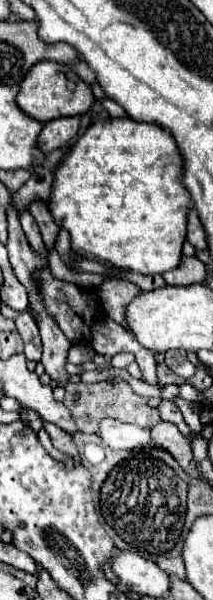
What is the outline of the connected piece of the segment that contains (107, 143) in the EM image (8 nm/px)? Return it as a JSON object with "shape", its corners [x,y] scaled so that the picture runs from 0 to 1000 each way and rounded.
{"shape":[[[610,195],[592,198],[488,198],[432,205],[404,222],[347,238],[347,245],[319,252],[329,258],[300,262],[300,268],[272,275],[272,285],[254,292],[254,308],[244,308],[244,338],[235,338],[235,355],[263,365],[263,372],[310,375],[310,382],[338,392],[338,418],[366,422],[394,432],[441,432],[469,438],[498,438],[545,448],[610,448],[667,458],[723,458],[723,455],[779,455],[798,448],[826,448],[854,438],[854,408],[873,402],[873,365],[883,352],[901,345],[901,332],[883,315],[854,305],[854,288],[864,288],[864,268],[845,258],[845,248],[826,245],[826,235],[808,232],[808,222],[732,205],[657,205]]]}

